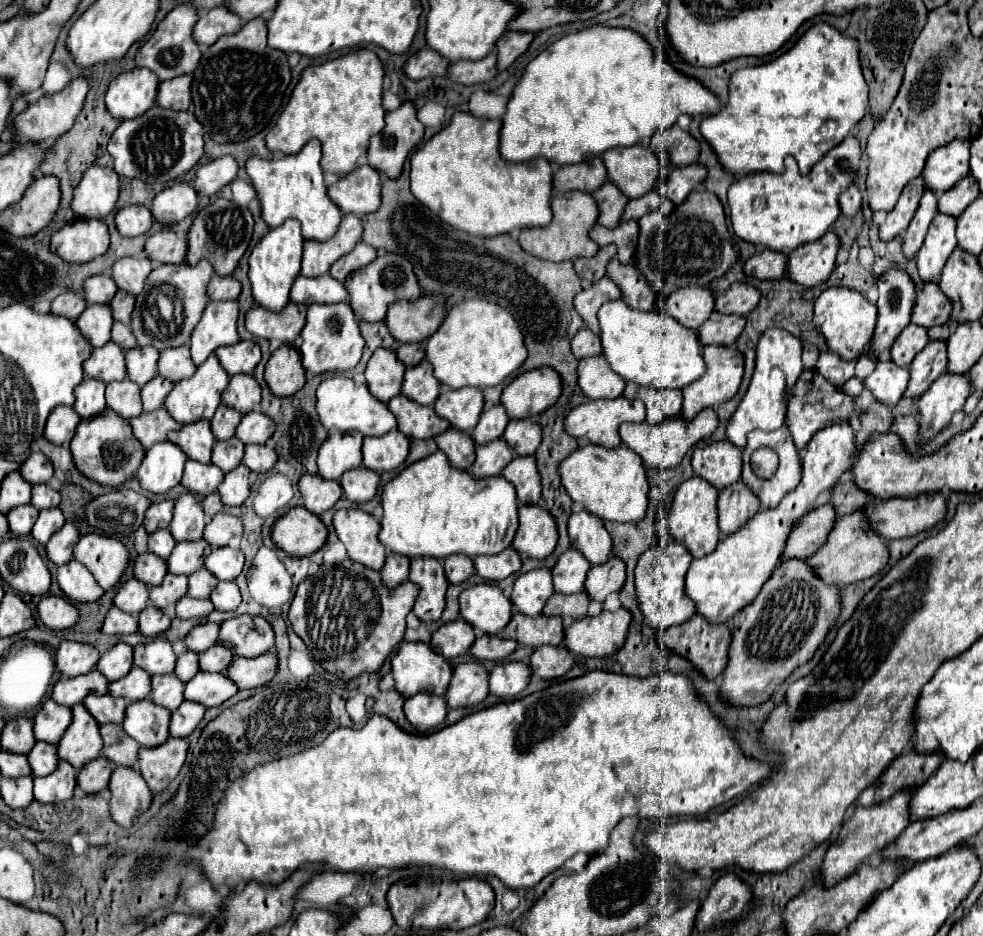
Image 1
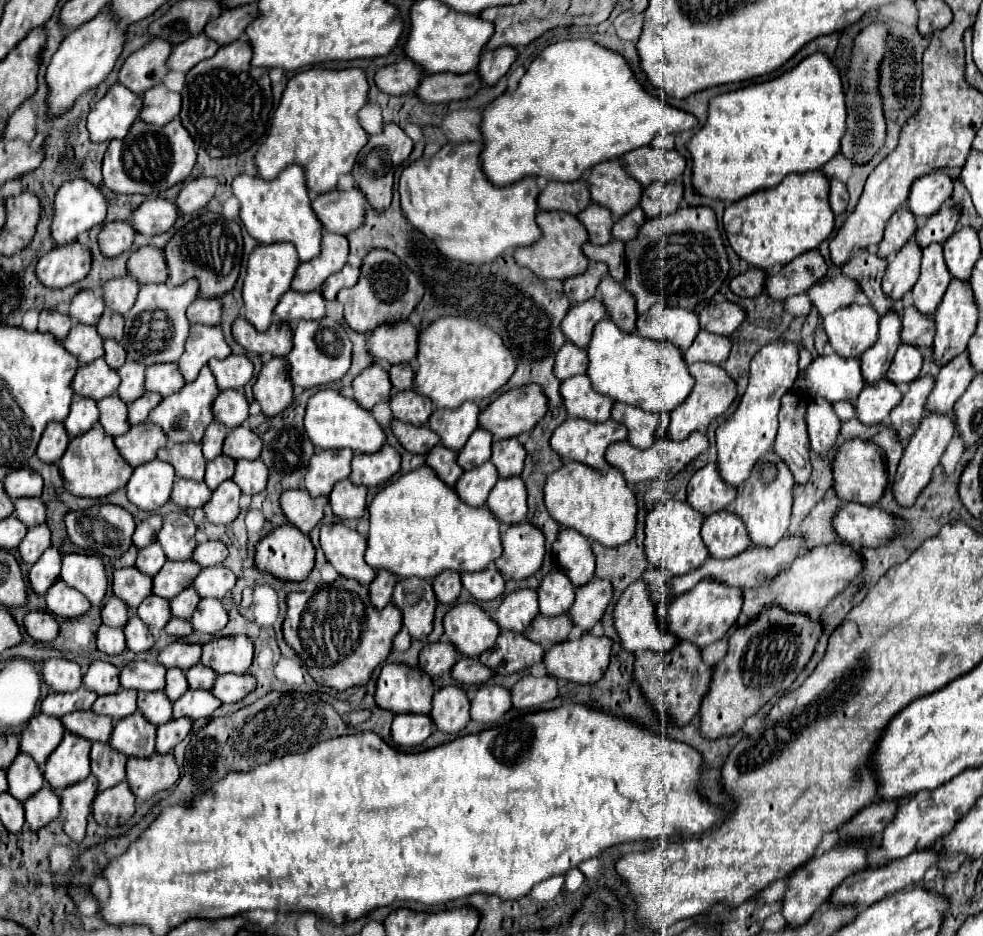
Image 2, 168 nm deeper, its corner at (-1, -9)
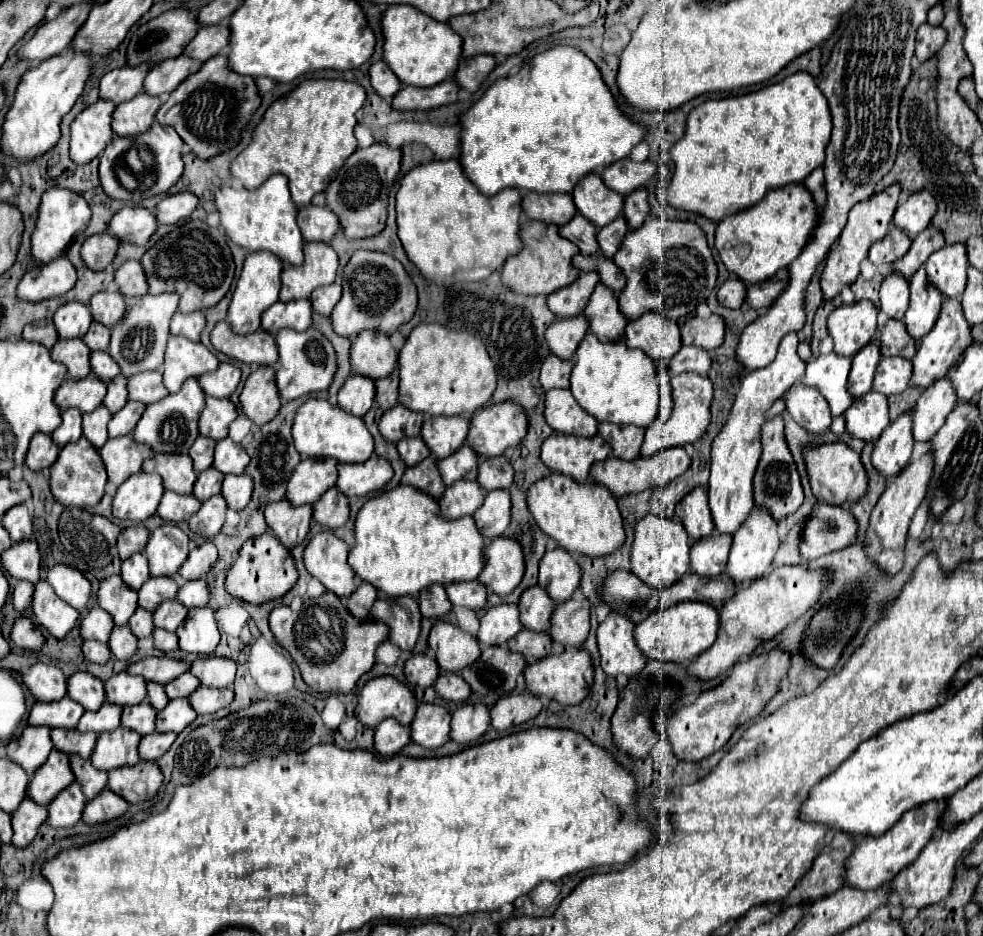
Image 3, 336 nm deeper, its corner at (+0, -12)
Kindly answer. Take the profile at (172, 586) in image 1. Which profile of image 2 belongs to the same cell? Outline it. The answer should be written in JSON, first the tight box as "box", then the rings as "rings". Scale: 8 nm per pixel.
{"box":[136,595,172,629],"rings":[[[156,595],[146,597],[138,605],[136,613],[150,629],[164,629],[164,625],[172,619],[172,615],[168,613],[168,601],[164,601],[162,597],[156,597]]]}

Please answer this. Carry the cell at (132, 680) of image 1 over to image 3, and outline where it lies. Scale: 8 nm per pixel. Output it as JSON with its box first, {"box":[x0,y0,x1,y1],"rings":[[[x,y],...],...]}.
{"box":[77,702,123,734],"rings":[[[105,702],[97,712],[85,712],[77,728],[81,732],[97,732],[97,734],[105,730],[115,730],[121,724],[121,714],[123,714],[123,706]]]}

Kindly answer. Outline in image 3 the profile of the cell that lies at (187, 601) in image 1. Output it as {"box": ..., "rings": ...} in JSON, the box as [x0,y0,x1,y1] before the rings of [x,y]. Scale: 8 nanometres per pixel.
{"box":[153,628,179,652],"rings":[[[163,628],[153,630],[153,640],[155,640],[153,644],[163,652],[171,652],[171,650],[179,648],[179,638],[171,632],[163,632]]]}

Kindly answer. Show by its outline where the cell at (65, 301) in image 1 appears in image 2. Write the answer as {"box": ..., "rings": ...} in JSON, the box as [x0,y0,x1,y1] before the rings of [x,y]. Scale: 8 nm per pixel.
{"box":[38,311,72,341],"rings":[[[42,311],[40,321],[38,321],[38,331],[40,333],[50,333],[58,341],[62,341],[72,327],[72,319],[68,315],[62,315],[58,311]]]}

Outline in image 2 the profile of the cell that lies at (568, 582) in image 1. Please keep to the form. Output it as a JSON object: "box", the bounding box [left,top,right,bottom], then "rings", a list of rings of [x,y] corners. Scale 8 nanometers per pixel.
{"box":[538,569,576,617],"rings":[[[552,569],[540,583],[538,591],[538,607],[540,615],[556,617],[564,615],[572,607],[572,595],[576,589],[568,585],[568,577],[560,573],[560,569]]]}

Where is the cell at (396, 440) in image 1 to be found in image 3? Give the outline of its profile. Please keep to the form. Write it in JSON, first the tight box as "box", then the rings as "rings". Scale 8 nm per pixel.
{"box":[337,454,393,496],"rings":[[[373,454],[367,462],[361,464],[339,464],[337,488],[345,496],[365,496],[369,492],[383,490],[383,486],[393,478],[391,464]]]}

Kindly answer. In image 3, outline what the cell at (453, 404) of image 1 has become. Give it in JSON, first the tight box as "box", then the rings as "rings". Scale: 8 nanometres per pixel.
{"box":[421,416,469,460],"rings":[[[431,416],[423,422],[421,438],[437,460],[451,456],[463,446],[469,432],[469,420],[463,416]]]}

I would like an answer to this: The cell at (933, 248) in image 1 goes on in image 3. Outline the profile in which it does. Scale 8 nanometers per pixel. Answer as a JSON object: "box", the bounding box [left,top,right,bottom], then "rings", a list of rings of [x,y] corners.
{"box":[905,266,943,340],"rings":[[[921,266],[911,278],[911,302],[905,312],[907,332],[915,340],[923,338],[933,328],[941,310],[941,302],[943,296],[939,296],[939,292],[927,284],[927,272],[923,272]]]}

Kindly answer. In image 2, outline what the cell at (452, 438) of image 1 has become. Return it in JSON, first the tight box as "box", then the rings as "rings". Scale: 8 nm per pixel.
{"box":[426,445,462,487],"rings":[[[436,445],[426,455],[426,465],[434,469],[434,473],[448,485],[454,487],[458,477],[462,475],[462,469],[456,463],[456,453],[450,449],[444,449],[444,445]]]}

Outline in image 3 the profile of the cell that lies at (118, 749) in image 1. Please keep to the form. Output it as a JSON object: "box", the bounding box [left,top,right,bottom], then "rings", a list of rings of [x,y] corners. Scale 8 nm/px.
{"box":[71,756,107,800],"rings":[[[71,756],[71,770],[75,774],[75,780],[81,782],[87,800],[95,798],[107,786],[107,772],[99,772],[97,768],[93,768],[91,760],[83,760],[81,756]]]}

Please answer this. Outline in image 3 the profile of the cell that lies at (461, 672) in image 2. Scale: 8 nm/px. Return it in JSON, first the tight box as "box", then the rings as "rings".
{"box":[433,672,471,702],"rings":[[[441,672],[433,688],[437,690],[439,696],[443,696],[445,700],[453,700],[453,702],[463,702],[471,696],[467,682],[457,672]]]}

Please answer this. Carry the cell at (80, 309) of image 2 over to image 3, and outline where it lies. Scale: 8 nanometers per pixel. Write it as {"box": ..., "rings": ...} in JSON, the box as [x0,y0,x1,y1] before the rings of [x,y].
{"box":[53,302,93,338],"rings":[[[67,302],[55,312],[53,322],[61,338],[83,338],[93,322],[91,308],[87,304]]]}

